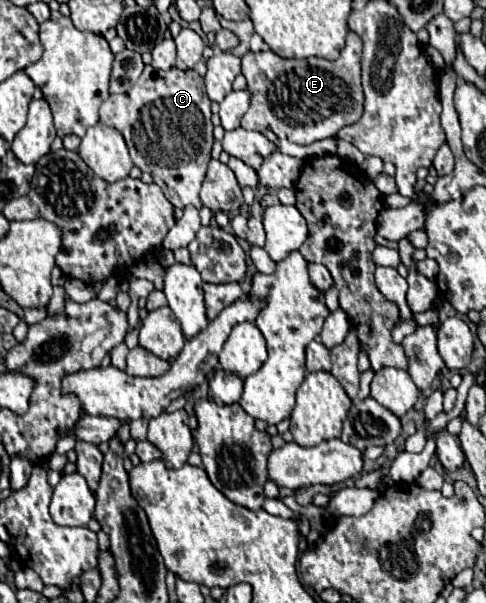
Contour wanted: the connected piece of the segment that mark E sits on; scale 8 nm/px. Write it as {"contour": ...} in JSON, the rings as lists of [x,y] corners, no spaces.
{"contour":[[[345,46],[337,60],[325,58],[305,58],[297,64],[297,60],[285,60],[271,50],[263,52],[247,52],[243,58],[243,76],[247,80],[247,90],[251,92],[251,106],[241,120],[241,128],[263,132],[271,128],[277,138],[287,138],[297,144],[311,144],[323,138],[335,136],[343,126],[355,124],[363,114],[363,88],[361,88],[361,56],[353,46]]]}

